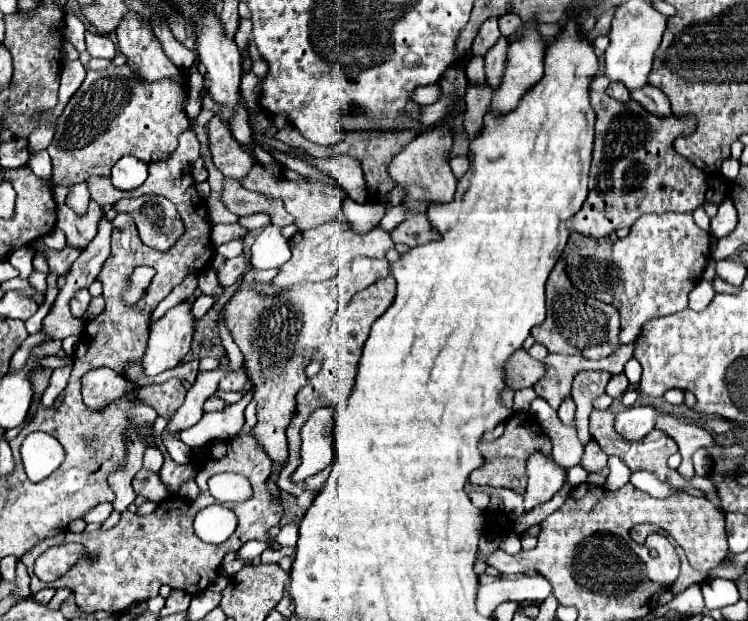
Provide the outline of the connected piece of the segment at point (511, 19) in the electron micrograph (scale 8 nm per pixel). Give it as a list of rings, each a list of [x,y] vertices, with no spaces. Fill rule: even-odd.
[[[505,14],[503,18],[499,18],[499,30],[501,30],[501,34],[503,34],[505,38],[511,36],[519,26],[521,26],[521,20],[517,20],[517,16]]]

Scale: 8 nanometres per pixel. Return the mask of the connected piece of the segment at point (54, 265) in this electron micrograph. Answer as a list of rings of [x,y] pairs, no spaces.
[[[63,248],[61,252],[53,252],[53,250],[45,250],[47,254],[47,264],[49,264],[49,274],[55,276],[63,276],[67,274],[67,270],[71,268],[73,260],[81,254],[81,252],[73,252],[73,248]]]

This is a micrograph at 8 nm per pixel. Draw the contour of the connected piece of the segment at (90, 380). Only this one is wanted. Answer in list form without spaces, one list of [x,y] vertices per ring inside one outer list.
[[[95,368],[83,376],[83,402],[89,410],[99,412],[111,402],[135,392],[135,384],[111,368]]]

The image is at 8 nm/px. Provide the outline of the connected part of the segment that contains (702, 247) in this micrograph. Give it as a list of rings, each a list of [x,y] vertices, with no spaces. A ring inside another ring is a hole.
[[[643,214],[631,226],[631,232],[613,246],[611,262],[621,272],[621,284],[615,290],[615,302],[619,302],[617,310],[621,314],[619,342],[635,342],[645,320],[685,310],[687,296],[701,280],[707,260],[709,234],[695,224],[693,214]]]

